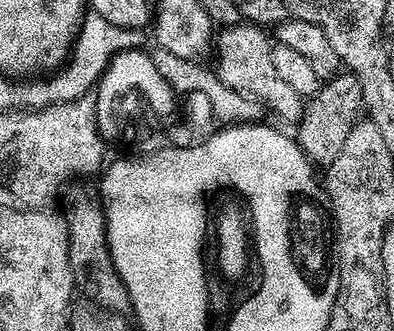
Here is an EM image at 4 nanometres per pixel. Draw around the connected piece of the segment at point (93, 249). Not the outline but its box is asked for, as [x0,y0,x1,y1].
[63,182,130,314]

